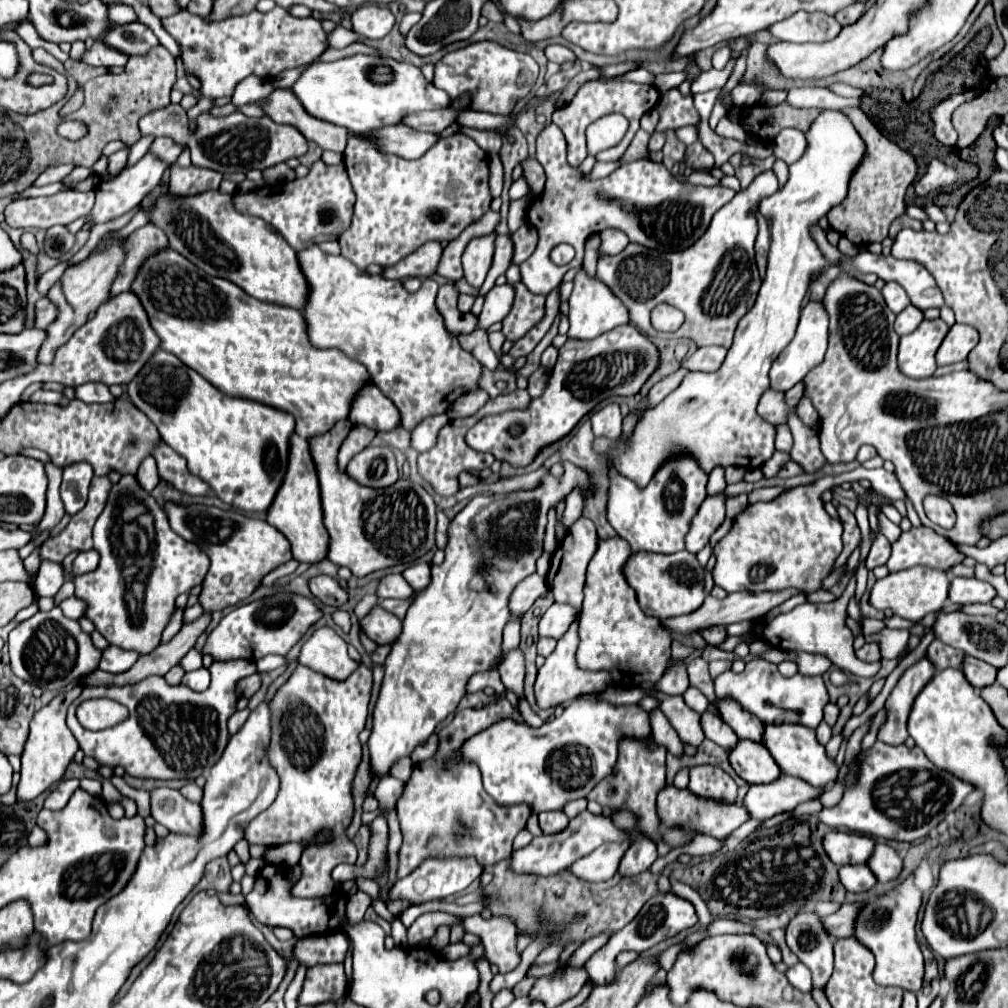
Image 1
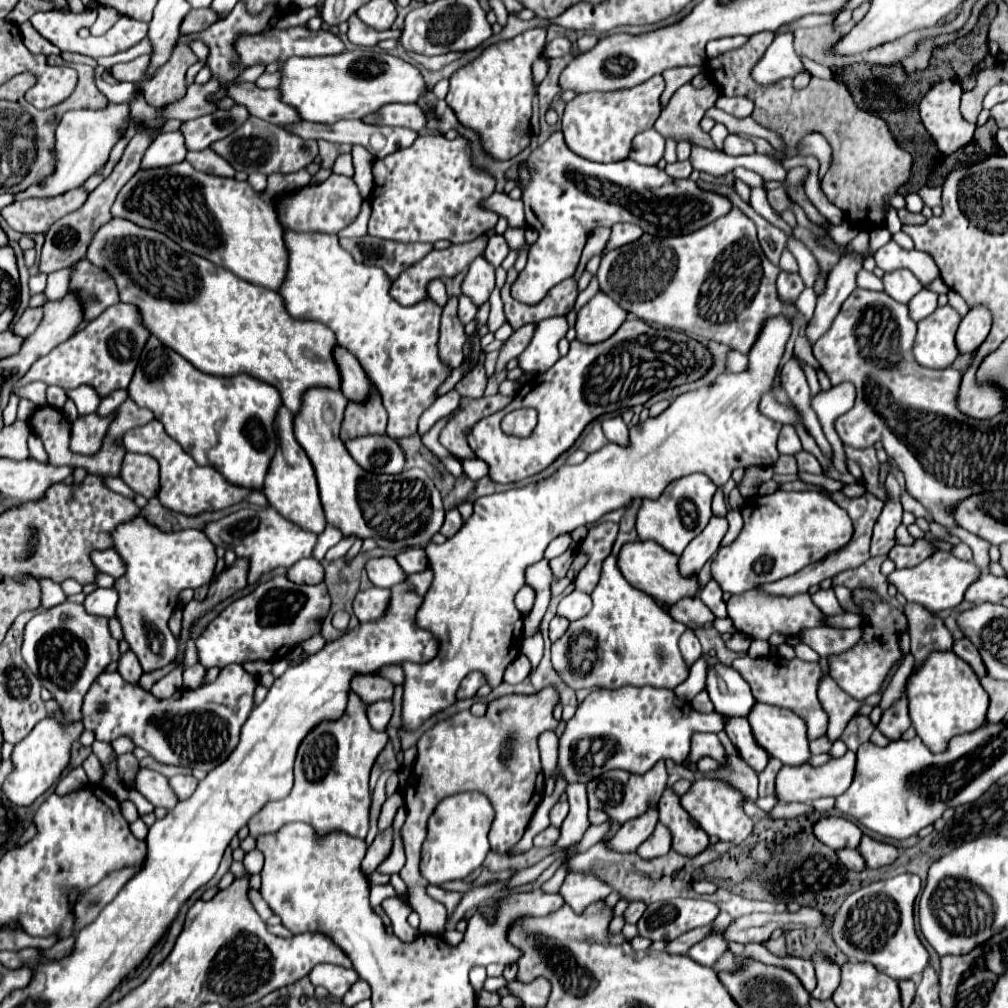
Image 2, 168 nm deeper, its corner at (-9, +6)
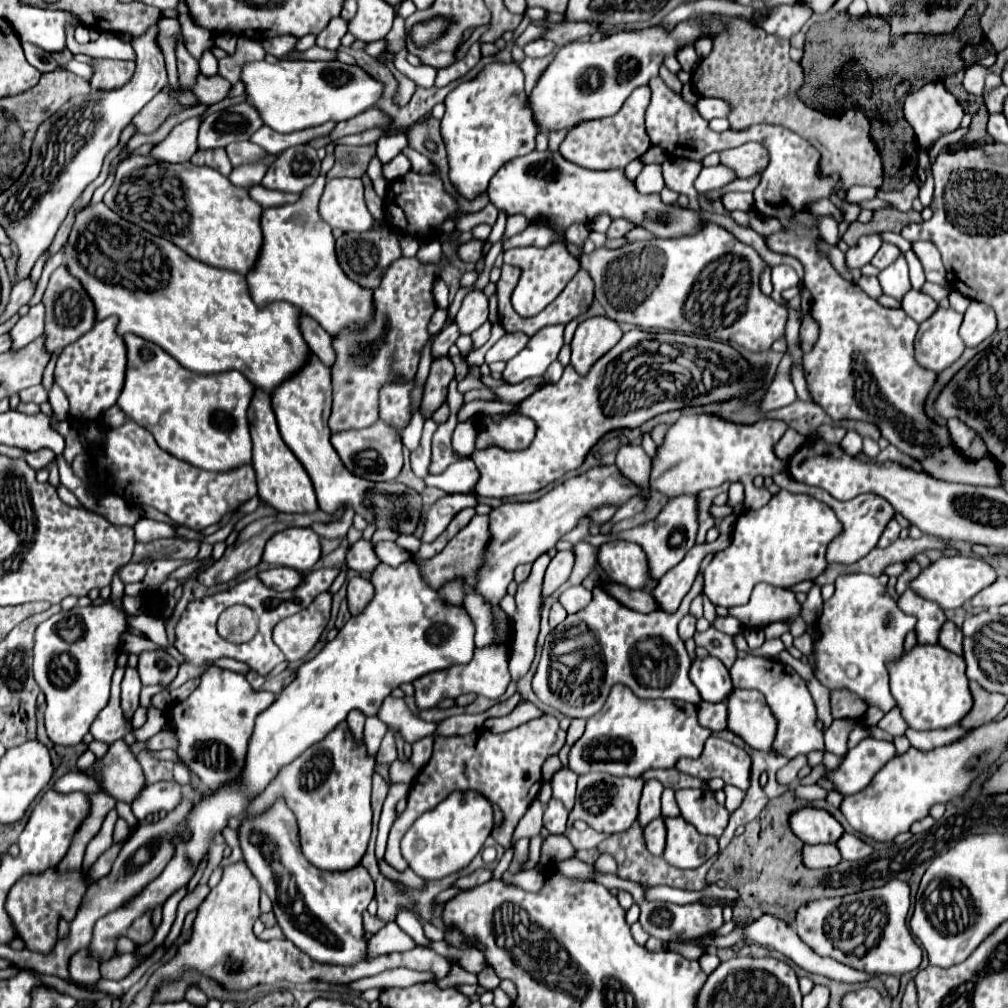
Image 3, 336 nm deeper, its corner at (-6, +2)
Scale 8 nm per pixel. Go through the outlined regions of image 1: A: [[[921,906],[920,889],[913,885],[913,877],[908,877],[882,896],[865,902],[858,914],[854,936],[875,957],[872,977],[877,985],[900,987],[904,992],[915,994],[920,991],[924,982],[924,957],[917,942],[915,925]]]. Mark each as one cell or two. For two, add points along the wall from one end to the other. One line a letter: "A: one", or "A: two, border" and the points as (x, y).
A: one

